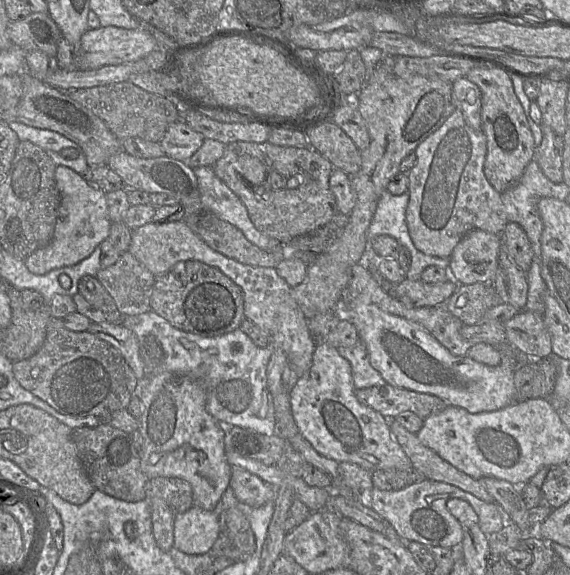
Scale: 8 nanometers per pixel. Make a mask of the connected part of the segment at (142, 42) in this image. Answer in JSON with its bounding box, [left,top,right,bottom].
[76,26,158,70]

